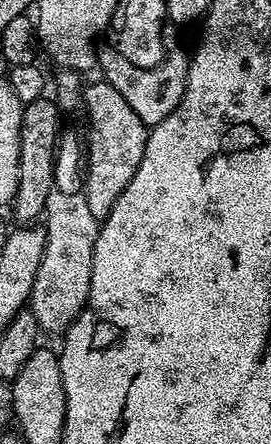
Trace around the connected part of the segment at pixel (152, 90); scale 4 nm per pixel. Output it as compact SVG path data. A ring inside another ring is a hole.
M168 45L163 62L153 68L139 68L125 60L112 48L100 49L97 54L97 70L102 81L109 83L117 92L121 92L122 98L129 103L129 108L141 116L141 120L147 127L161 124L177 104L181 104L181 96L185 96L185 84L189 76L189 64L191 63L188 51L179 46Z

